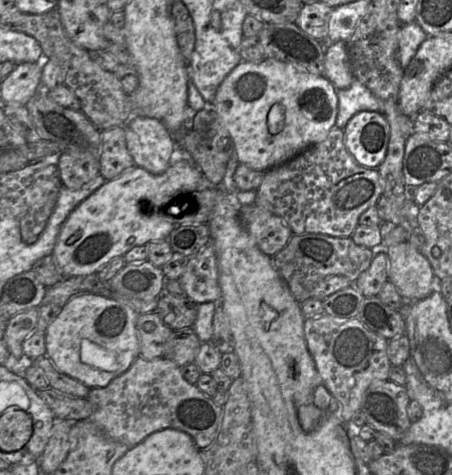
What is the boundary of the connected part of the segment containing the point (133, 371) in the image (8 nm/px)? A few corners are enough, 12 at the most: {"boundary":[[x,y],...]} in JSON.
{"boundary":[[138,356],[87,396],[92,421],[133,447],[166,428],[201,450],[223,407],[165,357]]}

